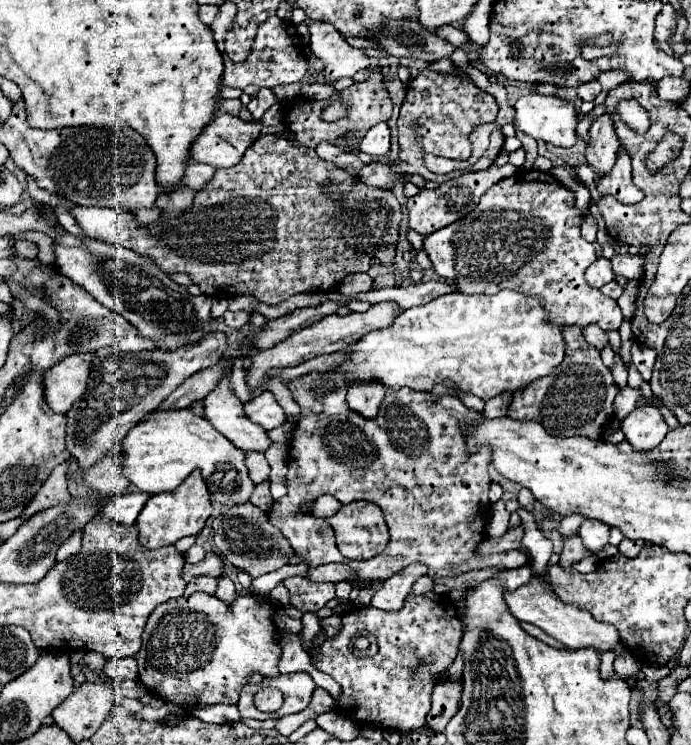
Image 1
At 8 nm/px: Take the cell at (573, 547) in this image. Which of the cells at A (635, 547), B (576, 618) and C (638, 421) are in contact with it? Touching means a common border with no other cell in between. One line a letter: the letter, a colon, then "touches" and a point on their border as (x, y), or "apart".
A: apart
B: apart
C: apart

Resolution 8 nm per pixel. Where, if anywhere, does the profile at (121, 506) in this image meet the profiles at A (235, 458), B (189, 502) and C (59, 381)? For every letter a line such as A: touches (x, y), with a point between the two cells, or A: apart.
A: touches (142, 491)
B: touches (142, 509)
C: apart

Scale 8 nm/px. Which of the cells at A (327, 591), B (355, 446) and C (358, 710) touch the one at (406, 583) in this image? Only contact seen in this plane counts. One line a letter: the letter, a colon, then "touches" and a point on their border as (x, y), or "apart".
A: apart
B: touches (405, 567)
C: touches (391, 610)

